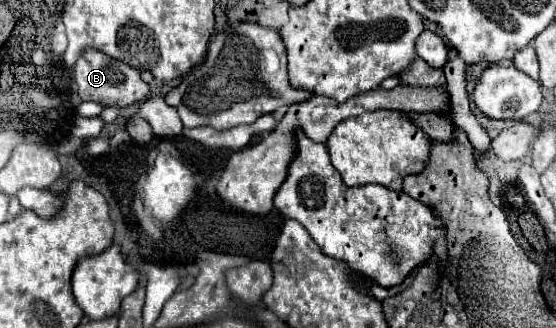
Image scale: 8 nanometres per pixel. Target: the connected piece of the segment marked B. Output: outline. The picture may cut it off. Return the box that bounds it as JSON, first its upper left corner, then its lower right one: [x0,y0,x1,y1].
[74,50,150,108]

